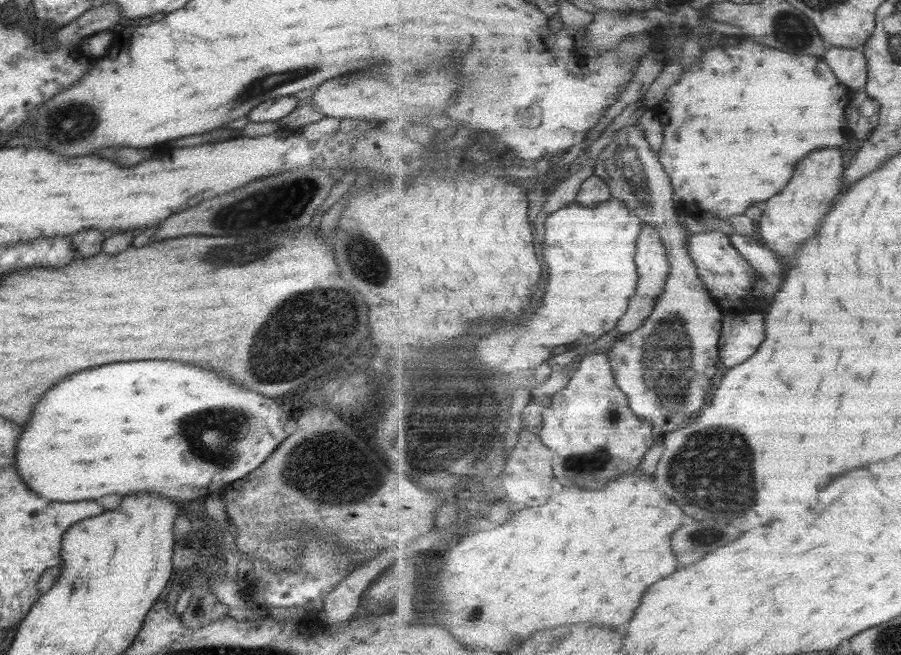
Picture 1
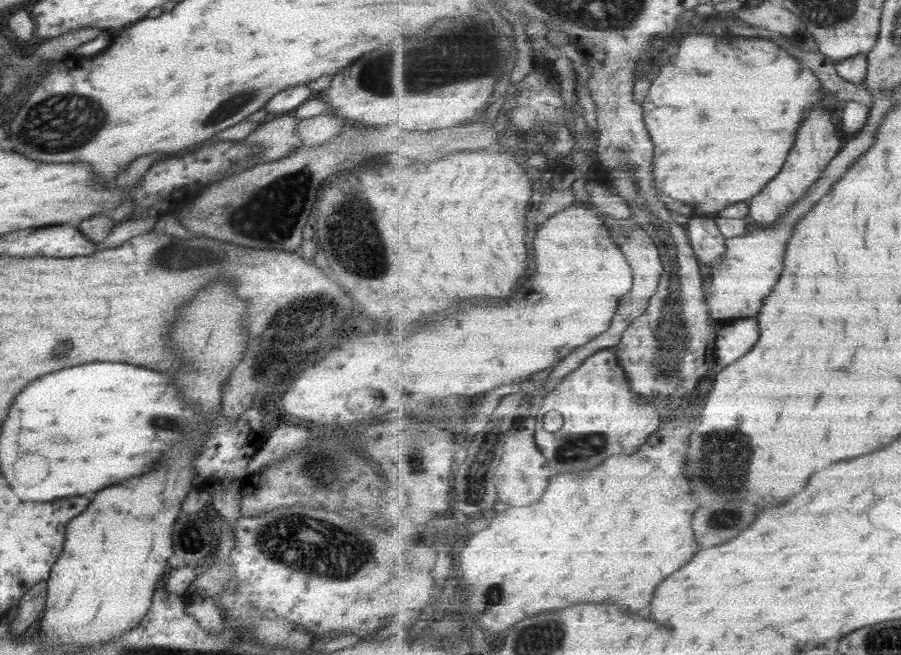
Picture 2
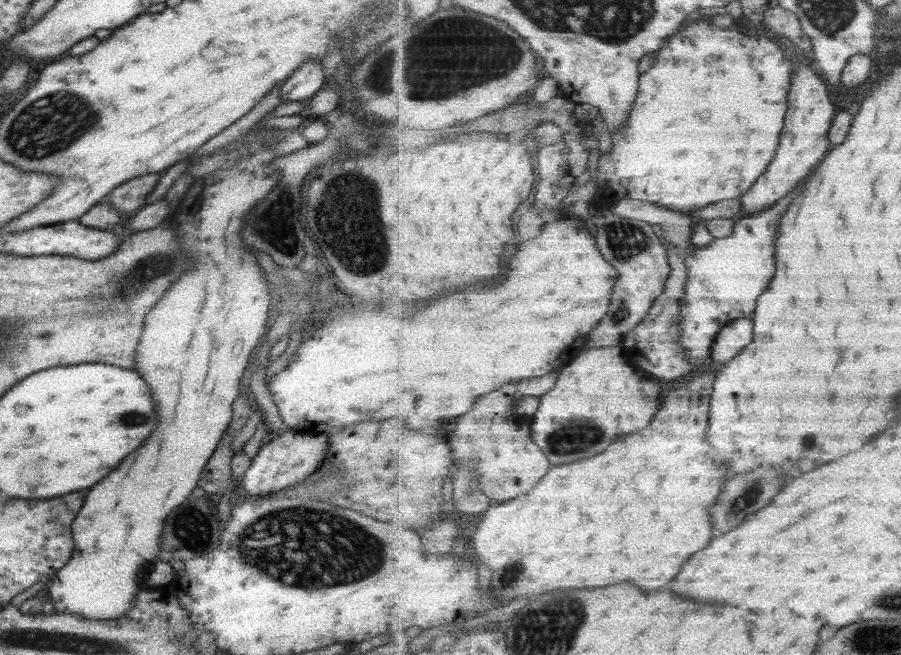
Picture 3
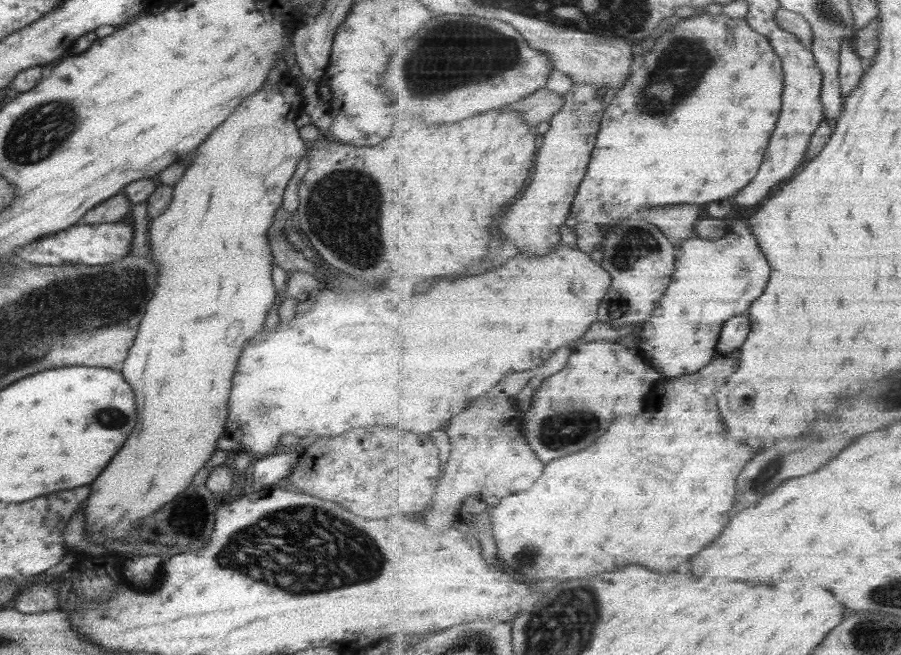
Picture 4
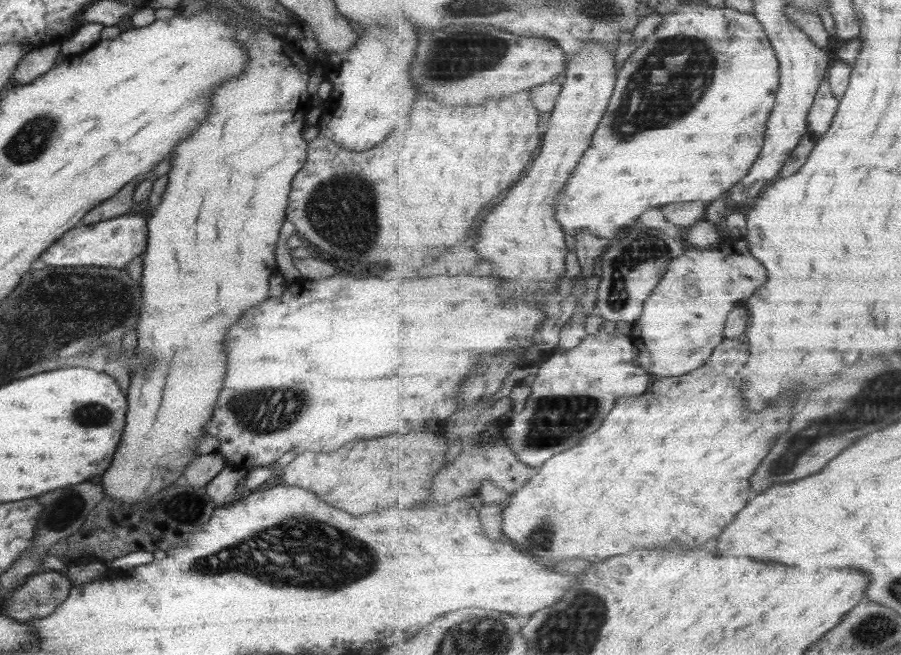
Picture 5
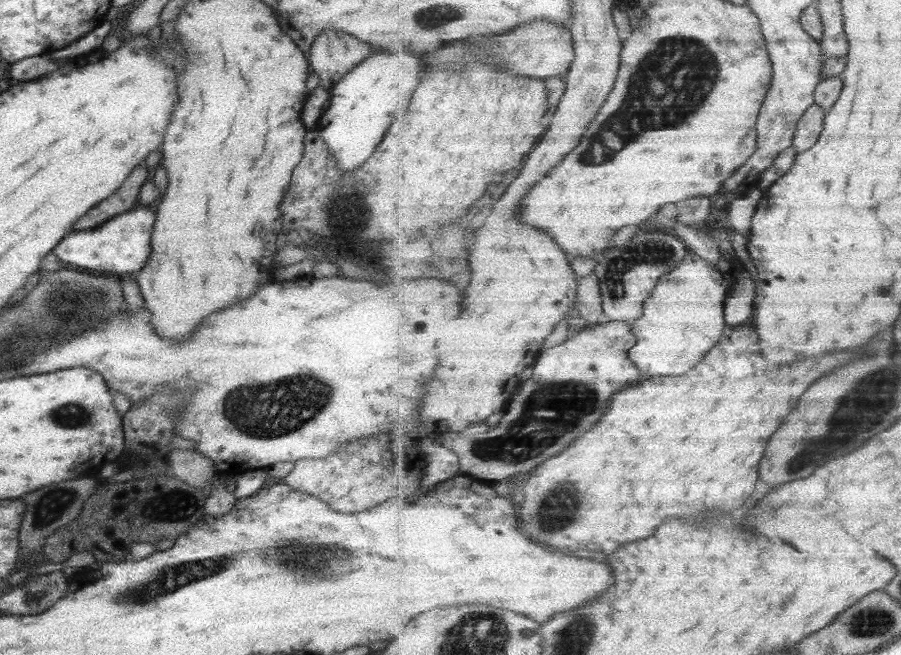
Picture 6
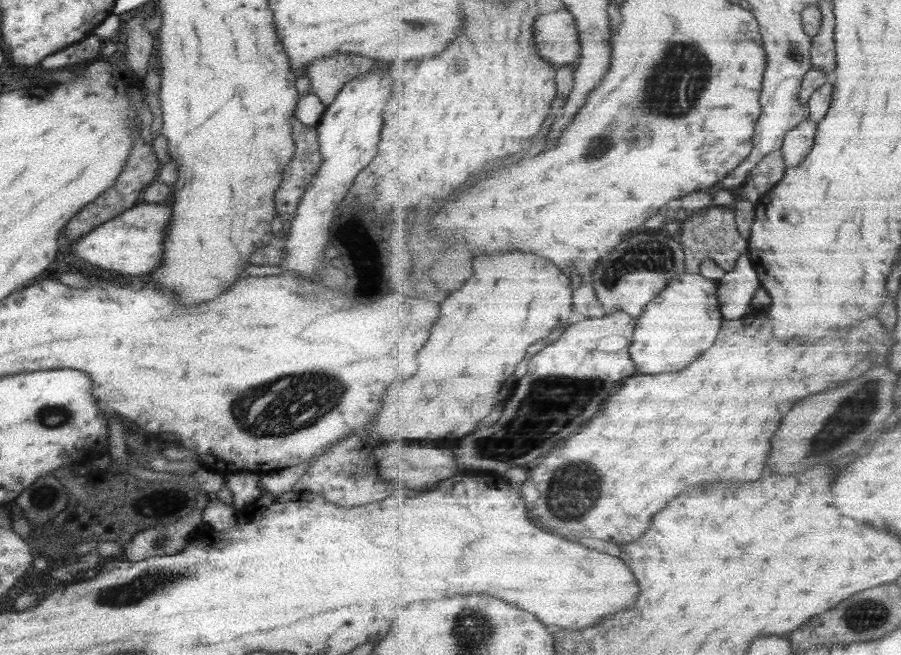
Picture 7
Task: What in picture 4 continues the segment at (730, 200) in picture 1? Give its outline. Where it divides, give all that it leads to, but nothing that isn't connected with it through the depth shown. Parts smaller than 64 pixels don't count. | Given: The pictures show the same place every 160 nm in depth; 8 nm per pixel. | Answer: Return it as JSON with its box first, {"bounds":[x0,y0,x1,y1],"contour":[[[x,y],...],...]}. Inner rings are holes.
{"bounds":[572,13,785,227],"contour":[[[705,13],[703,15],[690,16],[687,17],[687,20],[683,18],[681,21],[677,22],[677,26],[671,30],[671,32],[665,32],[665,36],[661,36],[661,40],[657,42],[657,46],[645,56],[645,66],[643,68],[639,68],[639,70],[633,70],[630,74],[630,77],[624,84],[624,87],[621,88],[616,96],[611,100],[611,103],[606,108],[604,119],[602,120],[601,130],[598,132],[598,141],[596,144],[596,150],[592,152],[592,159],[590,160],[590,165],[588,166],[588,171],[586,172],[585,178],[581,183],[581,186],[578,188],[578,193],[576,194],[576,199],[572,204],[572,216],[575,218],[576,222],[595,222],[601,227],[605,227],[607,225],[616,225],[617,222],[630,219],[632,216],[636,215],[640,212],[641,209],[645,207],[665,207],[671,205],[681,205],[681,204],[697,204],[701,206],[706,206],[707,202],[713,202],[713,200],[723,200],[723,198],[729,198],[729,196],[735,196],[735,194],[739,194],[741,192],[741,188],[743,186],[747,186],[755,176],[757,176],[757,170],[761,168],[761,164],[763,164],[763,156],[765,156],[765,152],[767,152],[767,146],[769,146],[769,140],[771,140],[771,134],[773,134],[773,130],[777,128],[777,120],[779,120],[779,116],[781,114],[781,104],[783,104],[784,98],[784,88],[785,88],[785,73],[784,73],[784,65],[782,64],[781,57],[776,54],[776,50],[773,49],[773,45],[769,40],[768,36],[757,32],[756,29],[752,27],[746,20],[746,18],[731,18],[725,14],[711,15],[710,13]],[[667,82],[671,82],[671,86],[675,88],[679,88],[679,90],[659,90],[661,86],[659,84],[667,84]]]}

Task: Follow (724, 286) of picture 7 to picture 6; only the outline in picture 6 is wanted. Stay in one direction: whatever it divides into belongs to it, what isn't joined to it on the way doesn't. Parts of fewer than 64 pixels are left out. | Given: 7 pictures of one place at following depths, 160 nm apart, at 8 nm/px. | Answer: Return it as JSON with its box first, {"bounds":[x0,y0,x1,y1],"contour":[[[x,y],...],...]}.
{"bounds":[725,270,755,326],"contour":[[[745,270],[741,276],[737,276],[737,283],[734,286],[735,288],[728,292],[729,300],[725,302],[725,316],[731,326],[747,322],[755,312],[753,308],[755,286],[749,272]]]}

